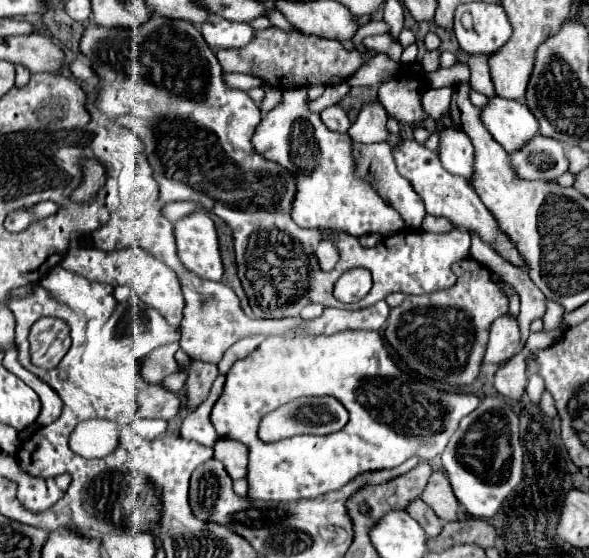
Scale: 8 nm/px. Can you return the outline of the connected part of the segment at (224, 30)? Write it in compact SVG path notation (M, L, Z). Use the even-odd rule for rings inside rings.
M217 20L213 24L203 24L201 26L201 34L205 38L205 42L209 44L209 48L213 52L217 50L225 50L225 48L243 48L245 44L249 44L249 40L253 40L255 30L249 24L243 22L231 22L231 20Z

